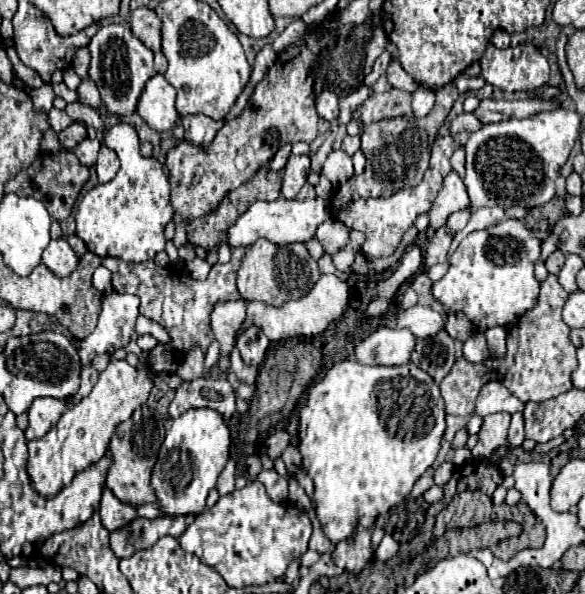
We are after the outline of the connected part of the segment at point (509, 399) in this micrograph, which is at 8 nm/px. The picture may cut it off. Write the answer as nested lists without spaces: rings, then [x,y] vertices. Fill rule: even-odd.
[[[490,381],[488,385],[484,385],[484,389],[480,391],[480,397],[476,401],[476,413],[480,417],[486,417],[490,413],[498,413],[498,411],[506,411],[510,415],[518,413],[524,409],[524,403],[514,397],[512,393],[508,393],[508,389],[504,389],[504,385],[500,385],[500,381]]]

